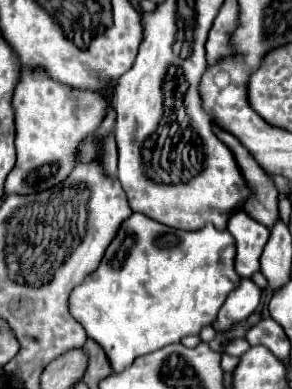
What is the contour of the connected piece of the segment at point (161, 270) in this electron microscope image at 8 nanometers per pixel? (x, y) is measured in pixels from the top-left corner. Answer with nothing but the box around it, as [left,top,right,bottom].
[70,214,242,372]

